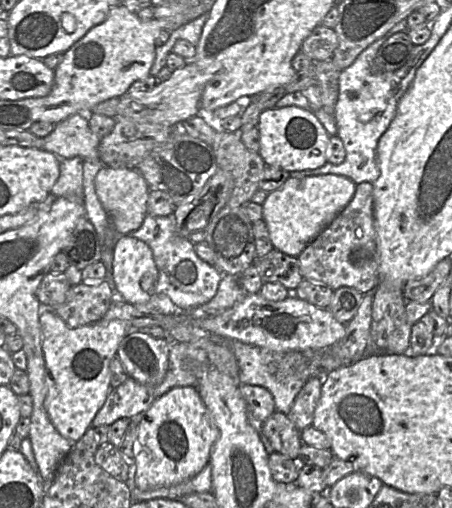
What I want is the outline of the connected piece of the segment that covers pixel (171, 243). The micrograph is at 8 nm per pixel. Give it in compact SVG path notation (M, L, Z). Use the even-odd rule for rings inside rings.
M147 213L141 227L128 235L145 242L152 250L159 279L156 294L167 295L171 301L186 311L211 301L217 294L223 274L196 254L194 244L176 232L174 213L152 216Z

